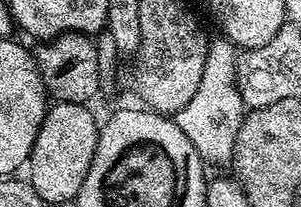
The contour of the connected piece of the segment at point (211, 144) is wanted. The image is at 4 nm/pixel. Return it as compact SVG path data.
M216 38L207 47L204 73L196 90L193 102L184 104L176 115L180 132L192 140L192 148L200 152L205 165L226 166L233 163L236 136L246 115L243 98L237 88L235 74L237 49L226 39Z

